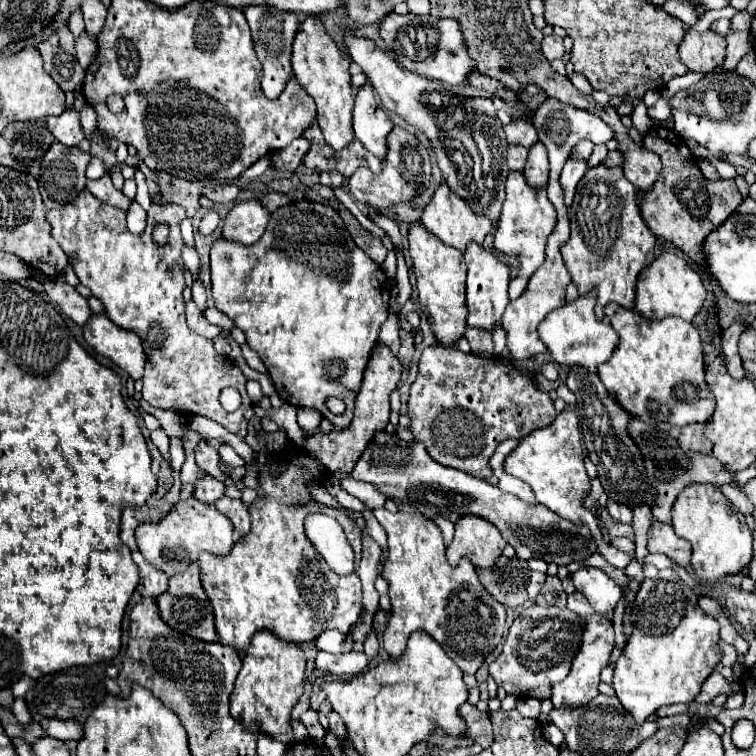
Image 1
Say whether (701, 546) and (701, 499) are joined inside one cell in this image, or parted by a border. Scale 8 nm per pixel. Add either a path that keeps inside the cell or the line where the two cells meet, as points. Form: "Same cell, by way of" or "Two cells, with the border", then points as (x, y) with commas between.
Same cell, by way of (709, 531)

